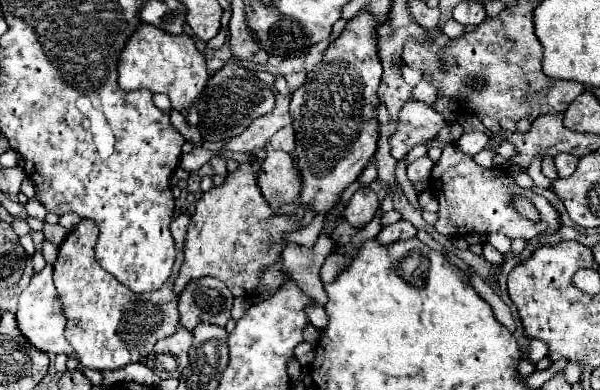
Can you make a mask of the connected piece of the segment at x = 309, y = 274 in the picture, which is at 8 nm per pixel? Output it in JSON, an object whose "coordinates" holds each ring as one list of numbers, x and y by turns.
{"coordinates":[[324,232,318,236,314,248,306,248,300,244,288,244,282,252,282,272,284,280,292,280,308,298,316,300,318,304,326,304,326,292,320,282,320,268,326,258,332,254,336,246,330,236]]}

